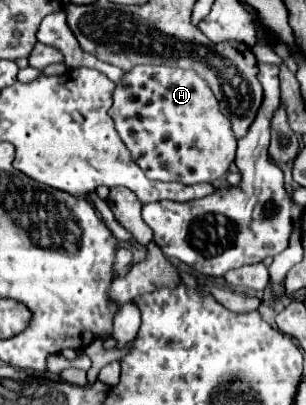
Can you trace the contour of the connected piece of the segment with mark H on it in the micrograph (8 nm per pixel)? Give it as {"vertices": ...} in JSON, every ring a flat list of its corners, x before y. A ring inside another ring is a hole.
{"vertices":[[137,65,125,73,123,81,115,87,113,105,109,109,115,129,123,143,135,157,137,165,147,173,147,177,157,181,179,181,185,185,193,183,213,183,227,175,229,165,235,159,237,139,231,131,229,119,219,111,219,101,207,83,197,77,197,73,183,71,179,67,165,65]]}

